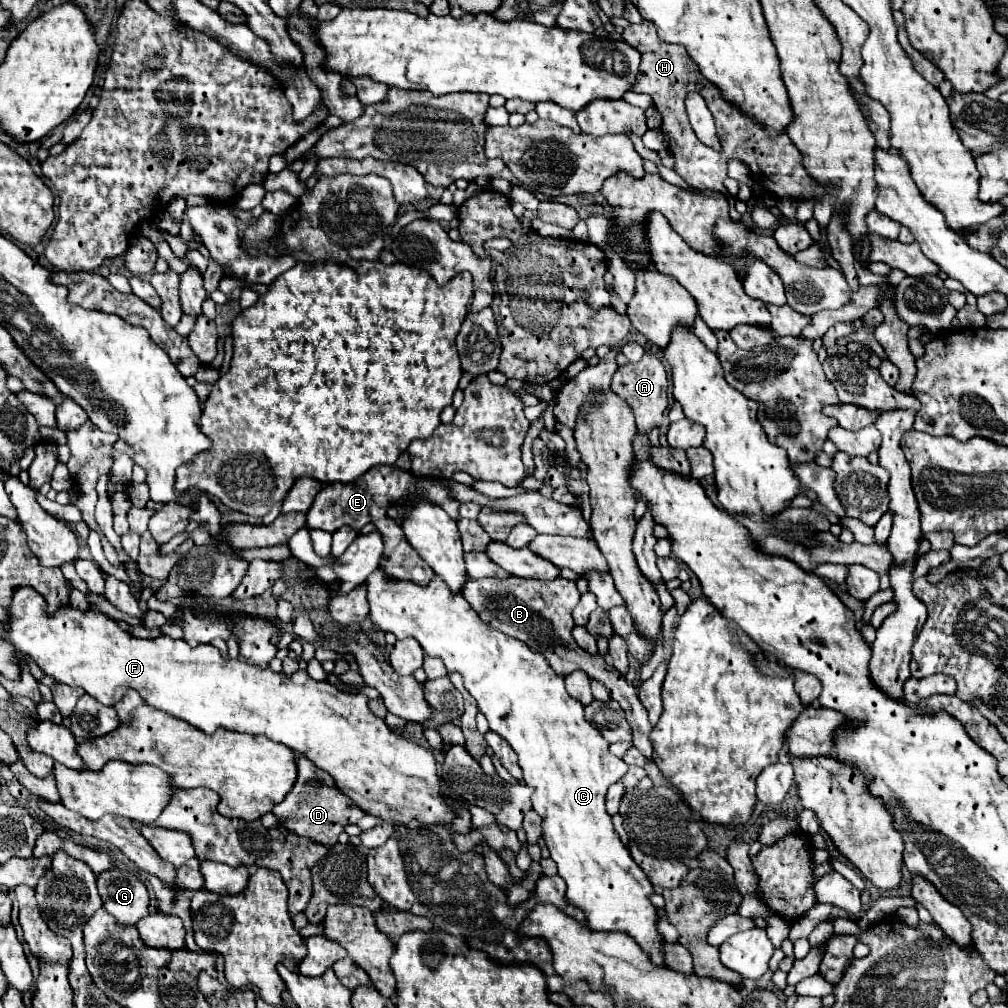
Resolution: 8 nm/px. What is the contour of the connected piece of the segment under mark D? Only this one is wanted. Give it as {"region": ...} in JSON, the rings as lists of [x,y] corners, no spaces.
{"region":[[[298,754],[296,766],[298,766],[298,778],[292,790],[286,794],[286,798],[280,804],[274,806],[272,812],[282,828],[302,838],[310,838],[312,842],[322,844],[326,848],[334,846],[338,842],[338,836],[344,832],[344,828],[348,824],[356,824],[366,812],[360,806],[356,806],[356,802],[350,802],[350,798],[346,798],[346,794],[342,794],[342,790],[334,786],[334,778],[330,778],[330,774],[314,766],[306,758],[306,754]]]}

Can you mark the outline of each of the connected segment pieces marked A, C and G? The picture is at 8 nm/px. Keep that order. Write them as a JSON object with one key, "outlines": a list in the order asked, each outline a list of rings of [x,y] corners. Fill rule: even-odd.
{"outlines":[[[[644,354],[644,358],[636,364],[628,362],[626,366],[618,368],[614,378],[612,378],[612,390],[628,402],[628,406],[634,412],[636,418],[636,426],[640,434],[650,434],[654,428],[660,428],[662,424],[662,414],[666,410],[668,398],[666,398],[666,388],[668,388],[668,378],[666,378],[666,370],[662,366],[662,362],[652,356],[652,354]]],[[[378,568],[364,584],[368,588],[372,624],[384,634],[392,632],[398,640],[416,638],[426,656],[438,656],[444,660],[448,672],[458,672],[466,690],[476,698],[478,708],[488,718],[490,730],[498,732],[518,754],[524,782],[534,788],[532,806],[544,818],[542,838],[550,850],[550,858],[558,864],[558,874],[568,884],[566,900],[586,914],[588,928],[594,932],[626,932],[636,938],[638,946],[648,954],[648,958],[652,958],[656,966],[666,966],[662,952],[664,936],[656,928],[658,910],[650,902],[654,884],[630,858],[628,848],[622,844],[612,826],[612,816],[606,814],[606,790],[626,774],[628,766],[610,754],[604,736],[584,718],[584,706],[566,692],[564,678],[550,668],[544,656],[530,650],[526,642],[510,638],[482,622],[466,598],[448,590],[448,586],[444,586],[436,574],[428,586],[418,586],[414,582],[388,578],[386,572]]],[[[112,868],[96,878],[104,910],[108,910],[120,926],[134,926],[150,912],[148,890],[134,874]]]]}

